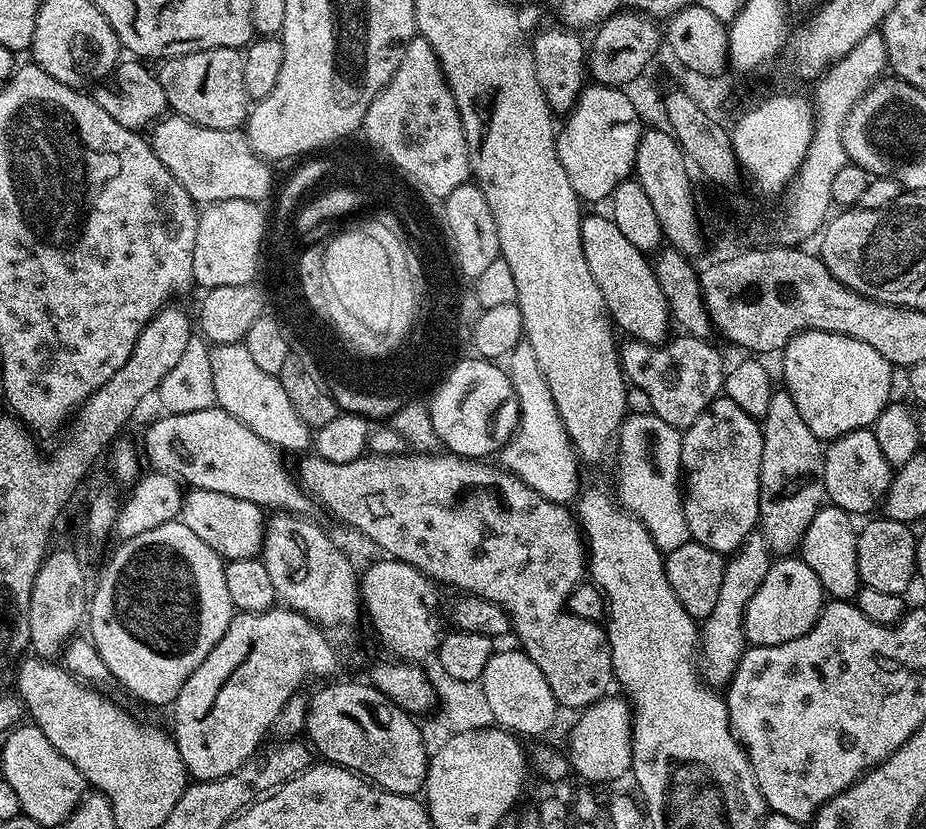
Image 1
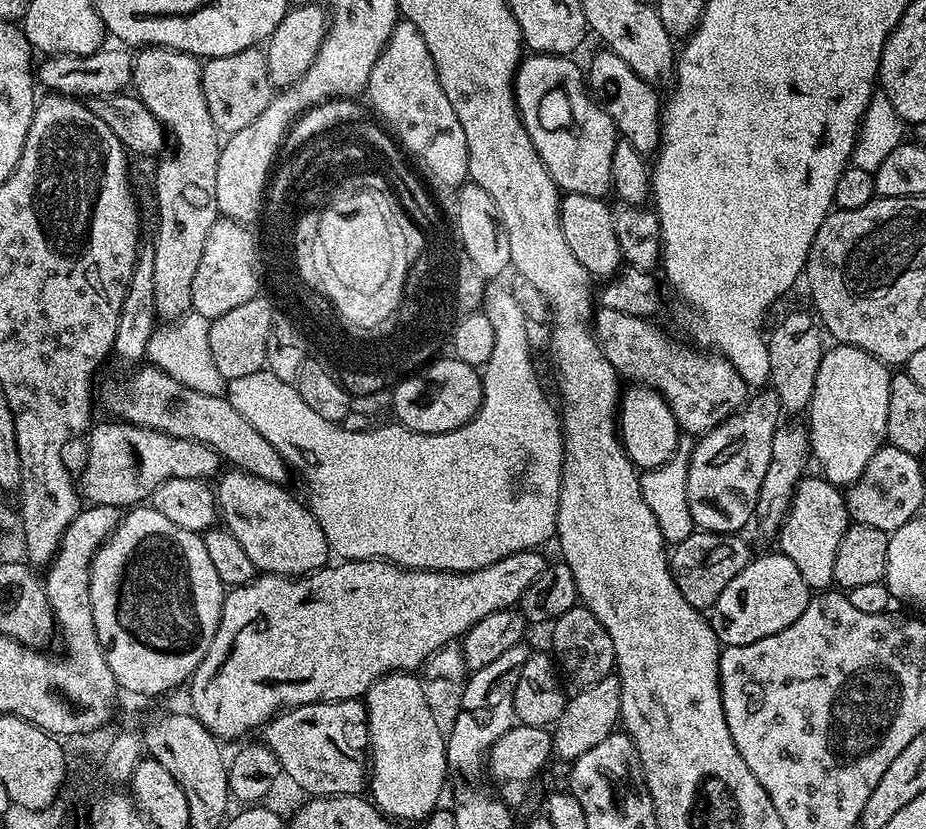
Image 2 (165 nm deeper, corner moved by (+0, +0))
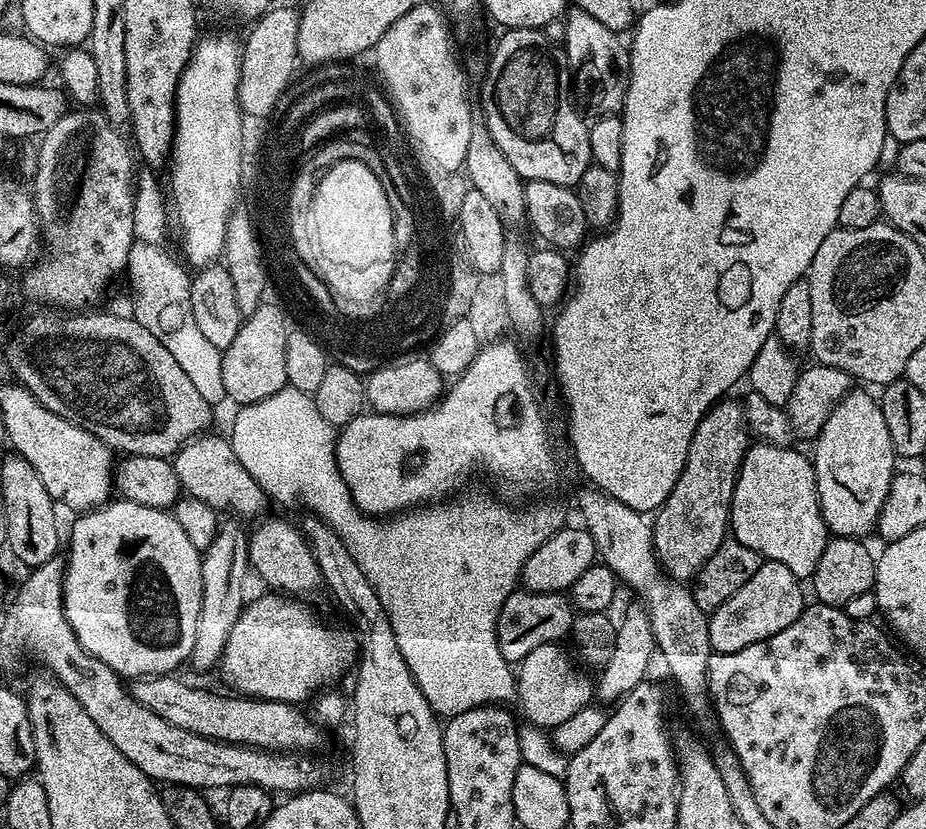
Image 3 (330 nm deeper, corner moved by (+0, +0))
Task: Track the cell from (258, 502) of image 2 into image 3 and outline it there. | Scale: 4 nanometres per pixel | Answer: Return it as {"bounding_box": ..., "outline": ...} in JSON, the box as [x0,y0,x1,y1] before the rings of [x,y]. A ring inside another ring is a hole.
{"bounding_box":[174,435,269,518],"outline":[[[212,435],[193,436],[176,451],[174,467],[181,489],[187,495],[206,502],[206,506],[215,508],[221,513],[231,514],[236,518],[256,515],[259,517],[261,515],[259,512],[264,507],[269,507],[268,495],[258,482],[254,482],[254,478],[250,478],[246,466],[242,466],[242,462],[234,454],[231,443],[225,437],[223,440],[220,436]]]}

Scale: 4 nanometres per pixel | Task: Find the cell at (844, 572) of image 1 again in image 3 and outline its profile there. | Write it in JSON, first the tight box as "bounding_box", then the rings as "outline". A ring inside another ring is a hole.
{"bounding_box":[730,442,830,578],"outline":[[[756,442],[749,447],[748,451],[744,454],[744,461],[740,463],[740,472],[736,476],[736,485],[734,486],[734,494],[732,495],[732,510],[730,513],[730,532],[735,540],[742,542],[742,546],[750,546],[750,550],[757,552],[764,560],[782,562],[782,566],[786,566],[786,570],[790,570],[790,574],[794,574],[798,578],[811,578],[818,566],[818,558],[822,558],[822,550],[826,550],[830,533],[826,522],[822,518],[820,499],[816,493],[816,469],[813,461],[809,457],[807,460],[802,453],[796,451],[795,447],[782,448],[778,444],[767,442]]]}

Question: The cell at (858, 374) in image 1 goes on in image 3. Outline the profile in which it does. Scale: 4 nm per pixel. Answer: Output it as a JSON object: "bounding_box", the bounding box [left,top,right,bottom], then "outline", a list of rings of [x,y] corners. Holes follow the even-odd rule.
{"bounding_box":[814,390,898,538],"outline":[[[849,390],[844,397],[834,406],[834,410],[830,414],[830,418],[826,418],[826,426],[822,426],[819,436],[815,437],[816,456],[814,455],[814,467],[816,469],[816,493],[820,499],[820,508],[822,510],[822,518],[826,522],[829,533],[832,536],[855,536],[857,538],[867,537],[867,532],[871,533],[875,529],[878,522],[878,514],[882,510],[882,506],[886,502],[886,494],[892,485],[893,476],[897,475],[898,457],[894,446],[890,442],[890,430],[886,430],[886,418],[882,418],[882,410],[880,409],[880,401],[874,395],[868,392],[856,392],[857,390]]]}

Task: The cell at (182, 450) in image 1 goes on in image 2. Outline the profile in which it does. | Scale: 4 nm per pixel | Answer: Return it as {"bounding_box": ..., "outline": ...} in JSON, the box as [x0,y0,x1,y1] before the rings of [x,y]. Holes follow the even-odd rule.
{"bounding_box":[78,423,221,510],"outline":[[[97,423],[86,436],[88,457],[84,460],[84,473],[81,476],[79,473],[78,476],[78,491],[88,504],[105,504],[128,510],[133,506],[143,505],[151,497],[152,492],[158,490],[158,486],[162,486],[162,482],[166,482],[170,478],[194,478],[207,481],[221,471],[220,455],[209,444],[186,438],[174,438],[167,436],[165,432],[143,428],[137,424],[112,423],[116,424]]]}

